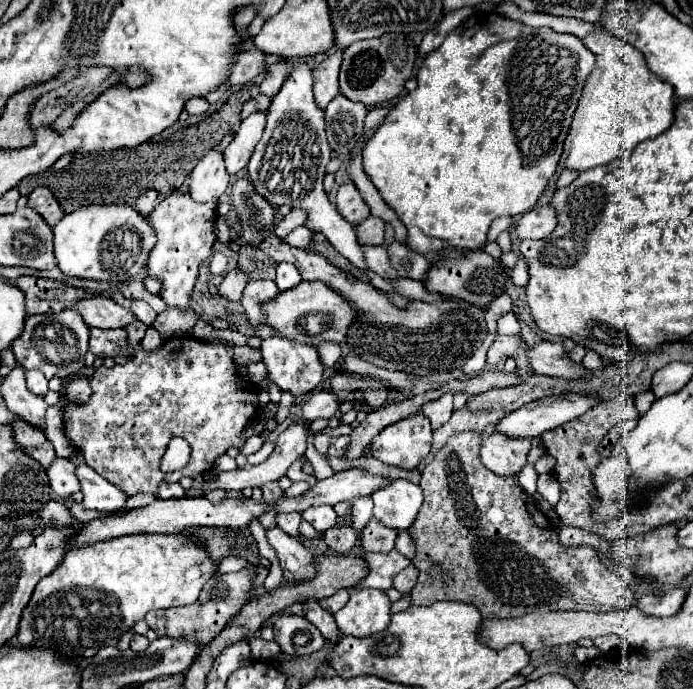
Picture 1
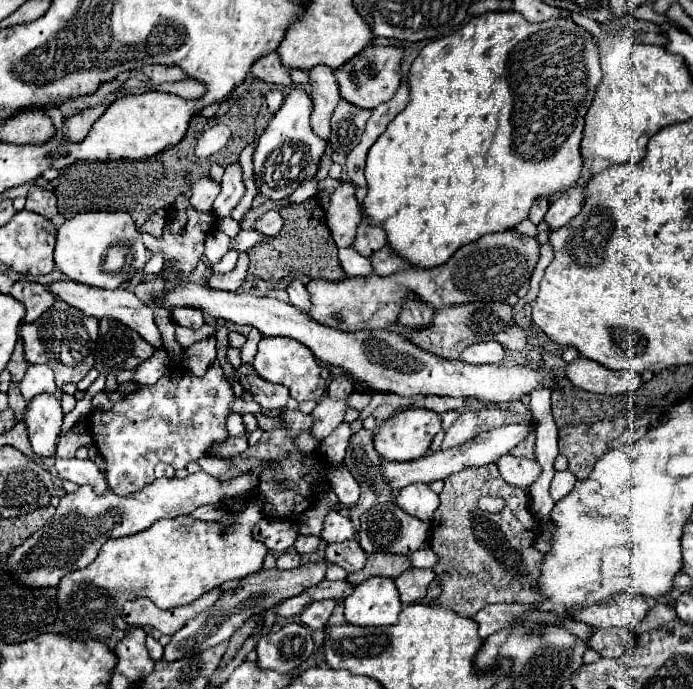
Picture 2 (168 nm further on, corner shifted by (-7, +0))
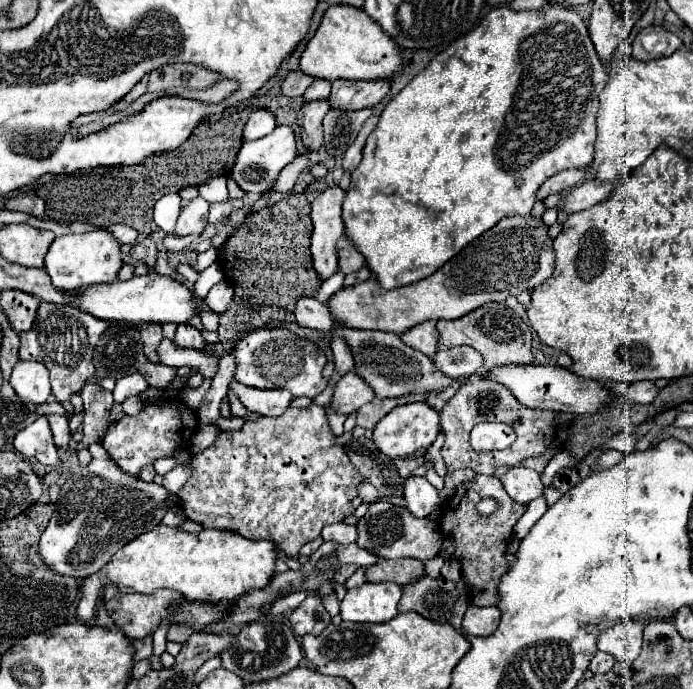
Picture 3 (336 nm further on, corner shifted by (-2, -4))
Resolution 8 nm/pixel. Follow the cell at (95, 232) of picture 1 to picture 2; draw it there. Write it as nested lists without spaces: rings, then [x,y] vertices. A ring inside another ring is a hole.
[[[106,211],[80,213],[64,221],[64,225],[58,229],[54,263],[68,279],[76,283],[102,289],[116,289],[124,281],[130,281],[134,277],[134,271],[142,269],[146,261],[148,261],[148,249],[144,247],[140,231],[136,229],[128,213],[106,213]]]

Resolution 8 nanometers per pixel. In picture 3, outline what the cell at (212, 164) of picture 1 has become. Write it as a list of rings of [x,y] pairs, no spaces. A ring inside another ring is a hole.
[[[195,197],[181,209],[175,235],[199,235],[207,227],[209,203],[203,197]]]

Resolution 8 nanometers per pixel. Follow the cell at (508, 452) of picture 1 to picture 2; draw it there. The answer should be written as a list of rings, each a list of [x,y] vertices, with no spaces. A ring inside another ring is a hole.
[[[502,455],[496,465],[500,469],[502,479],[512,487],[528,489],[540,475],[540,465],[534,459],[518,459],[512,455]]]

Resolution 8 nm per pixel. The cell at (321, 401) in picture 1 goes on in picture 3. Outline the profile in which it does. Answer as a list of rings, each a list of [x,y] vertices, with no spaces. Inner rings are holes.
[[[333,335],[333,343],[331,343],[331,351],[333,351],[333,361],[335,361],[335,373],[337,375],[345,375],[353,369],[353,357],[349,347]]]

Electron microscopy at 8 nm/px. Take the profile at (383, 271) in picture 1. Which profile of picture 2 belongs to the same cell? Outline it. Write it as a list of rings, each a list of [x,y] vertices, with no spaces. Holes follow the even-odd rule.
[[[408,295],[404,305],[402,305],[402,313],[398,317],[398,321],[406,327],[406,329],[424,329],[432,325],[432,315],[434,309],[422,301],[418,301],[414,295]]]

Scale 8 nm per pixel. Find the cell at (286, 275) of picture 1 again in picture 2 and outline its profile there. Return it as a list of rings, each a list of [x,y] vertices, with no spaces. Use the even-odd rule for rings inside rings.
[[[292,281],[290,285],[288,285],[288,297],[290,297],[290,303],[294,305],[294,307],[298,307],[300,311],[310,311],[310,307],[312,307],[312,301],[310,301],[310,295],[308,295],[308,291],[306,291],[306,285],[304,283],[300,283],[300,281]]]

